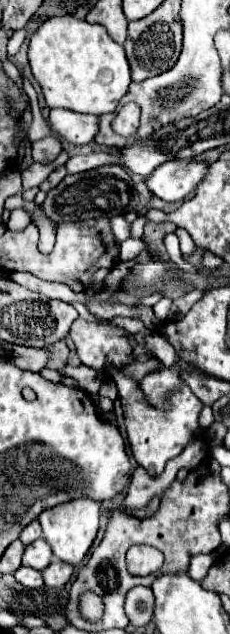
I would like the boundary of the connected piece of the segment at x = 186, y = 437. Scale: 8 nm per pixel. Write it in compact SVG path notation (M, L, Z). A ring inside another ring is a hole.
M118 372L112 374L112 380L118 386L118 394L122 398L122 408L124 408L124 418L126 418L126 432L128 432L128 440L130 440L130 448L132 454L136 458L136 462L150 474L150 476L158 476L164 472L164 466L168 460L176 458L182 454L182 450L194 442L194 440L204 440L206 438L206 428L202 428L198 424L200 412L204 408L202 400L196 398L196 394L184 384L180 390L176 390L174 394L170 394L170 404L172 408L162 412L152 408L144 396L142 390L138 388L138 382L132 378L126 378Z

